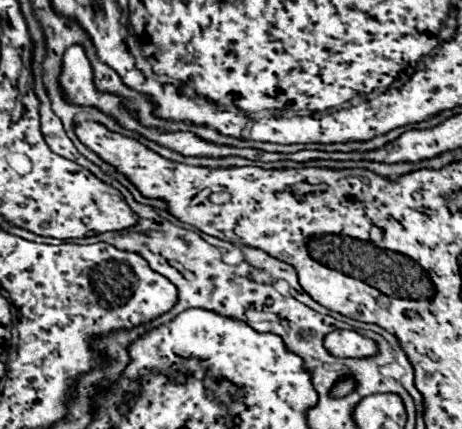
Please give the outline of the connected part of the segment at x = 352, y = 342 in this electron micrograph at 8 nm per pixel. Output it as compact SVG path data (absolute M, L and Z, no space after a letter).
M334 330L326 336L326 350L338 358L372 358L378 354L378 344L354 330Z

